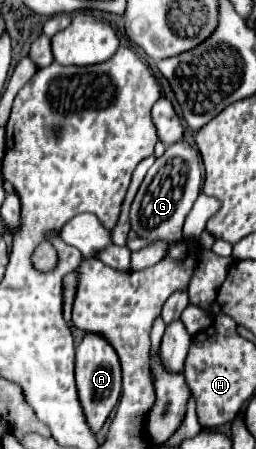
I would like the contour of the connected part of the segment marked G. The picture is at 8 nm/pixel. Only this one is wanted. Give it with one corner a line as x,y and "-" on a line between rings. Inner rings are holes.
180,140
166,148
166,152
156,158
148,170
134,202
130,208
132,230
146,240
160,238
164,242
174,242
182,238
182,224
192,210
202,188
202,170
200,170
200,152
194,144

